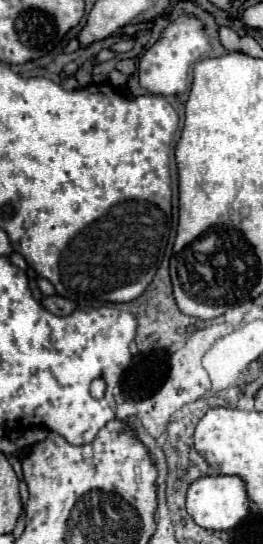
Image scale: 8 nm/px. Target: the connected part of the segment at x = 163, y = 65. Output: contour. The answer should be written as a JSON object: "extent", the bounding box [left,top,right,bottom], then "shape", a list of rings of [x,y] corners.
{"extent":[138,16,210,96],"shape":[[[180,16],[174,20],[162,34],[160,42],[154,44],[140,60],[138,74],[140,74],[140,86],[148,90],[150,94],[160,94],[160,96],[178,96],[186,90],[186,78],[188,70],[192,64],[196,64],[206,52],[210,44],[204,32],[202,22],[198,22],[192,16]]]}

